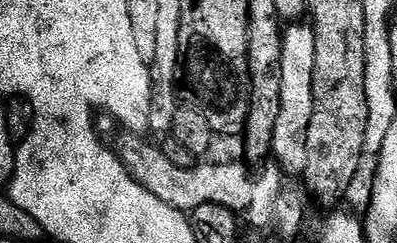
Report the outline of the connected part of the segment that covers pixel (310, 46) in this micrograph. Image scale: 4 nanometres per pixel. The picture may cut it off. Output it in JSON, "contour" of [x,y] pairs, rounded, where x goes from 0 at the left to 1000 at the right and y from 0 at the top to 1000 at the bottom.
{"contour":[[[743,91],[715,128],[708,214],[708,473],[688,543],[688,658],[725,728],[761,728],[778,683],[778,498],[788,486],[788,288],[798,272],[793,119],[781,95]]]}

